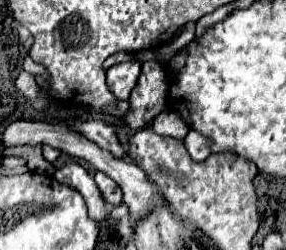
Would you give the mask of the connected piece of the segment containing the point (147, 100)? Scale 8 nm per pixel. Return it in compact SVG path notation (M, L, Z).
M155 61L141 63L141 75L129 97L129 111L123 121L131 129L143 129L157 117L167 105L169 79L163 65Z

